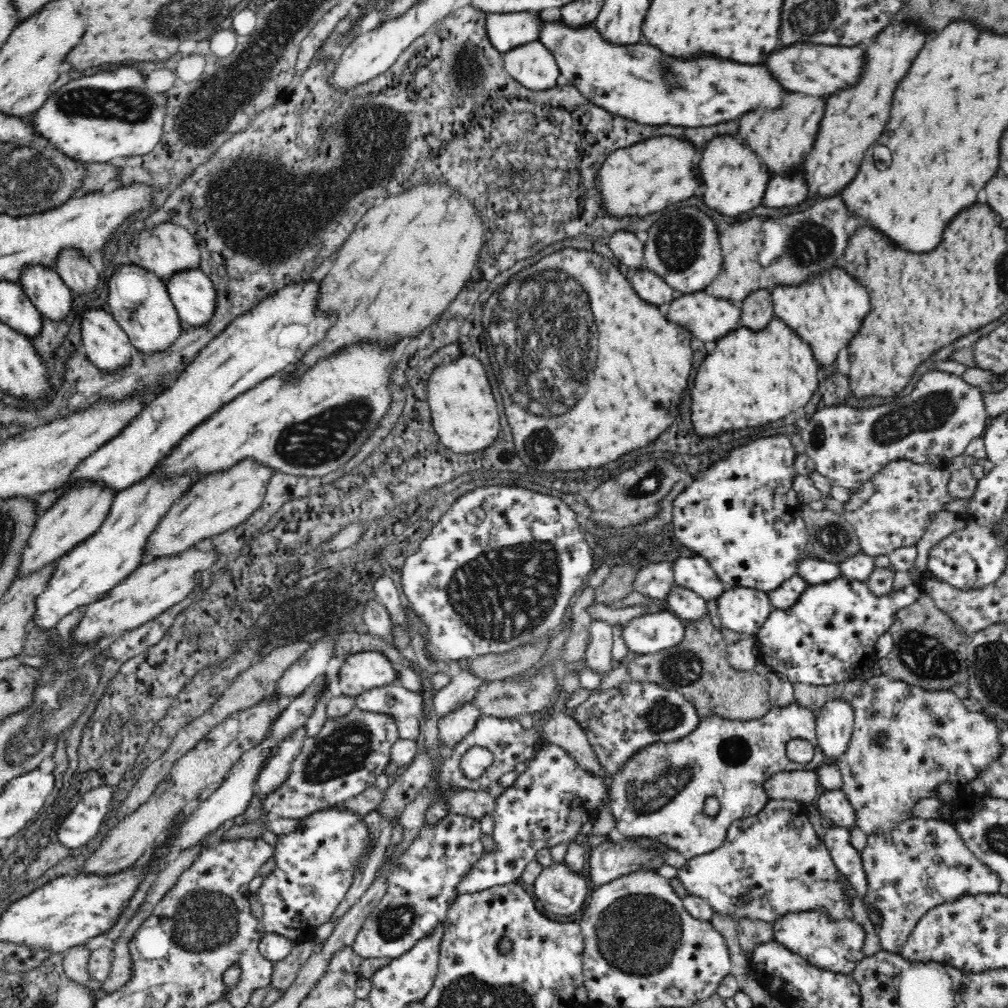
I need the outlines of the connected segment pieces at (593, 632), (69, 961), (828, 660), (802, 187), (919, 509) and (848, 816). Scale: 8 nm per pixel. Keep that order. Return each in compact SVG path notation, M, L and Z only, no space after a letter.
M591 620L586 650L586 668L607 674L615 666L612 657L612 627L602 620Z
M78 944L78 946L72 946L72 948L68 948L64 952L62 967L64 967L64 973L66 973L68 977L81 986L89 988L95 996L99 997L99 995L101 995L100 986L102 983L90 979L88 971L86 971L88 960L88 947L86 947L86 944Z
M842 575L828 582L807 585L794 605L787 610L773 609L766 622L752 636L759 651L760 662L773 672L786 675L793 684L821 686L855 680L874 664L878 639L890 631L896 614L916 602L921 594L919 587L908 585L876 596L866 580Z
M774 174L768 181L767 189L763 205L770 208L784 208L810 200L810 189L800 176L786 178L784 174Z
M902 459L890 462L860 488L850 490L842 514L855 528L860 550L874 557L900 547L915 546L930 524L928 514L944 511L944 504L953 501L946 489L950 475L946 467L936 469Z
M841 790L824 791L815 803L820 814L836 827L852 831L856 824L856 809Z

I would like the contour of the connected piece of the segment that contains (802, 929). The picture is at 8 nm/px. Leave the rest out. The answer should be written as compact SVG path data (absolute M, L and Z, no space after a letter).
M822 911L788 913L773 922L774 940L810 964L824 970L849 975L864 958L864 932L851 915L848 919L832 923Z

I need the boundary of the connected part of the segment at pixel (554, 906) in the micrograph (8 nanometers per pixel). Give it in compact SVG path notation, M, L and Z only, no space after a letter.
M552 862L541 870L530 892L542 906L544 915L570 918L584 908L588 882L581 872L574 872L565 862Z

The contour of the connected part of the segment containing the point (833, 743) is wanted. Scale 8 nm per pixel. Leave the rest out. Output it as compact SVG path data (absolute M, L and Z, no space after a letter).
M828 700L816 713L815 733L827 761L835 763L848 749L855 723L854 707L849 700Z

